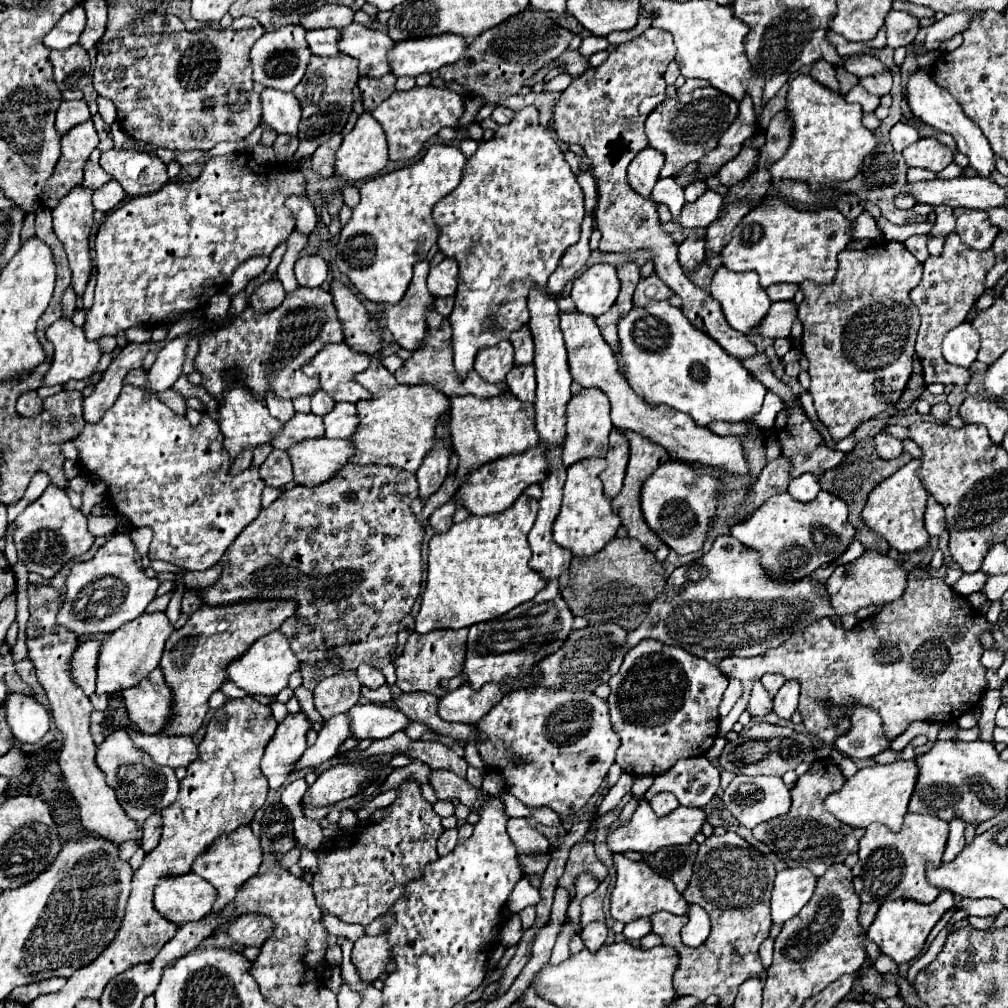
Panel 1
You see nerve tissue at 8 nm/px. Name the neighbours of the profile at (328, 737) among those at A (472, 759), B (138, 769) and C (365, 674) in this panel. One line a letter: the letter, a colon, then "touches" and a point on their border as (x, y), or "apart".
A: apart
B: apart
C: apart

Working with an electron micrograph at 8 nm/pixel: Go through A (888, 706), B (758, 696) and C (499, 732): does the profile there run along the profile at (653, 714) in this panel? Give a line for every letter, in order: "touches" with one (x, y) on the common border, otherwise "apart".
A: touches (721, 671)
B: apart
C: touches (614, 730)

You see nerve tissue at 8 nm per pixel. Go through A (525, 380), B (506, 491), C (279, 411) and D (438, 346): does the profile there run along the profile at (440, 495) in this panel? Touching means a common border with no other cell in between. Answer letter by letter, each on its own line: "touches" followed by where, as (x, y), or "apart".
A: touches (519, 399)
B: touches (496, 459)
C: apart
D: touches (477, 396)

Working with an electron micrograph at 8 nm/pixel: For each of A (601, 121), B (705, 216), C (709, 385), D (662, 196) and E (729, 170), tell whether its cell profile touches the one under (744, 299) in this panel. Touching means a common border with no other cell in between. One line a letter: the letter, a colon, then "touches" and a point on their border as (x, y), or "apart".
A: touches (724, 315)
B: apart
C: apart
D: apart
E: apart

